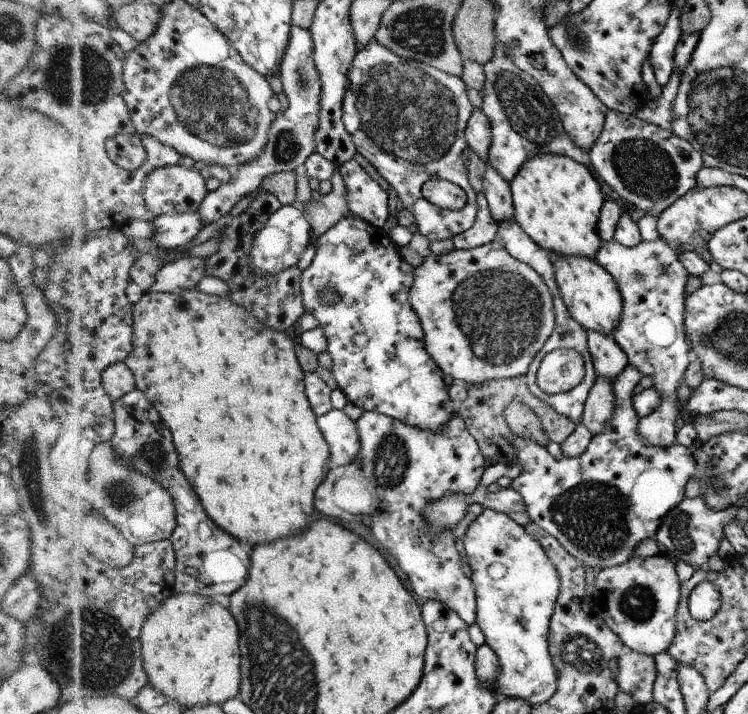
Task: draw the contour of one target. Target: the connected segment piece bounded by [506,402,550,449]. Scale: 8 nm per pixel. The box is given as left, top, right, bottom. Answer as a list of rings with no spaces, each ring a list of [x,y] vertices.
[[[520,402],[511,403],[506,410],[506,421],[515,436],[536,440],[537,444],[542,444],[548,449],[550,438],[544,434],[540,418],[529,406]]]

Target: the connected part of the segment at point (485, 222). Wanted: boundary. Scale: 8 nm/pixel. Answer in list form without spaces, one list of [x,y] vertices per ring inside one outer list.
[[[477,192],[478,218],[465,233],[452,239],[455,249],[472,249],[498,239],[498,226],[490,214],[490,209],[483,192]]]

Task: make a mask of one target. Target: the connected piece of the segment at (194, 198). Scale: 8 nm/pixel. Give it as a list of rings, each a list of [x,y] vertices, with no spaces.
[[[182,164],[162,167],[156,172],[152,172],[151,175],[148,175],[145,186],[146,204],[156,216],[200,212],[204,200],[211,193],[208,191],[208,186],[206,186],[204,174],[194,166],[182,166]]]

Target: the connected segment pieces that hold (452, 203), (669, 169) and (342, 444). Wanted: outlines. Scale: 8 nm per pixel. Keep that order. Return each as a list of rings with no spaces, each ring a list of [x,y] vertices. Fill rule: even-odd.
[[[434,178],[424,185],[422,197],[422,201],[427,200],[448,210],[460,210],[467,203],[467,194],[464,189],[449,180],[440,178]]]
[[[607,110],[603,132],[589,150],[593,171],[622,201],[642,208],[658,218],[672,203],[696,187],[698,172],[704,167],[702,153],[683,137],[639,119],[636,114]]]
[[[332,409],[319,416],[319,425],[331,449],[331,466],[348,466],[356,462],[363,446],[359,436],[359,426],[342,409]]]

